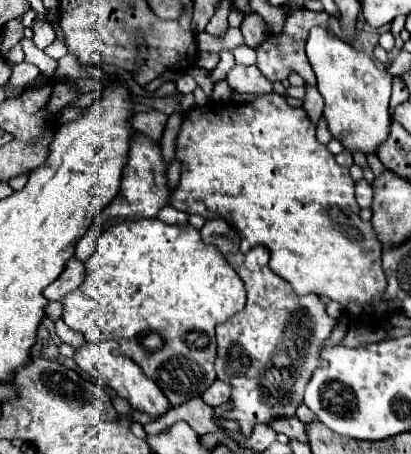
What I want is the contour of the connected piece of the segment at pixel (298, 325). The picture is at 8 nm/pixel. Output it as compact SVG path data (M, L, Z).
M209 219L201 229L201 237L207 245L215 245L223 253L223 257L239 273L247 289L245 309L237 317L231 317L229 321L217 325L215 371L219 381L225 381L227 385L231 385L231 399L229 399L231 409L223 413L223 419L239 423L239 433L249 437L253 427L259 423L269 423L277 417L295 415L295 409L303 403L303 391L305 391L305 385L309 383L309 377L313 375L313 369L321 367L321 345L331 335L337 321L325 313L325 305L317 295L297 297L291 285L269 269L269 251L265 247L259 245L245 255L239 251L233 253L233 249L227 247L227 241L239 241L239 239L237 235L231 235L229 229L231 227L223 219Z

